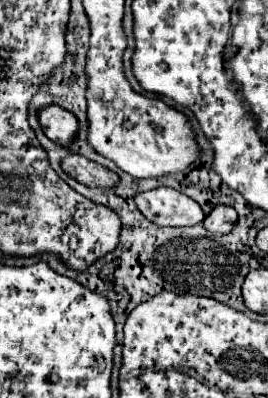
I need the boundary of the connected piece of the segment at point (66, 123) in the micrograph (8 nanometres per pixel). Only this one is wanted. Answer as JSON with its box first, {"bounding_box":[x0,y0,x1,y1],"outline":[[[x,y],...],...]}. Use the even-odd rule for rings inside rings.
{"bounding_box":[39,105,79,147],"outline":[[[57,105],[45,107],[39,113],[39,123],[45,129],[45,135],[61,147],[69,147],[77,137],[77,129],[79,129],[77,117]]]}

